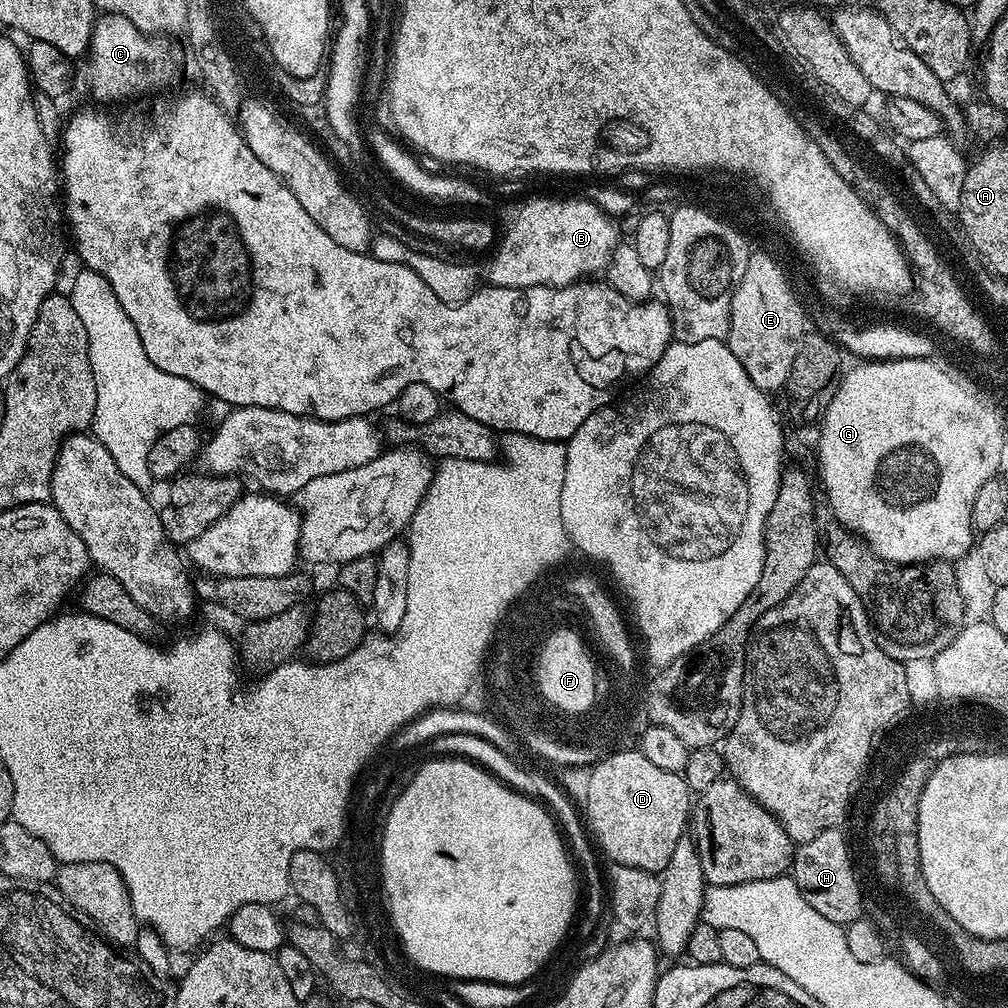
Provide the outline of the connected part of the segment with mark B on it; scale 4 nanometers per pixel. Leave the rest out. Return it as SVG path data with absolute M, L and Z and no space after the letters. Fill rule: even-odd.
M544 196L541 200L532 200L521 206L516 221L505 236L503 233L488 276L486 272L487 283L497 288L521 290L543 284L562 288L591 277L588 276L591 272L603 273L618 243L616 224L613 217L585 198L551 200ZM544 228L548 231L548 240L544 240Z

